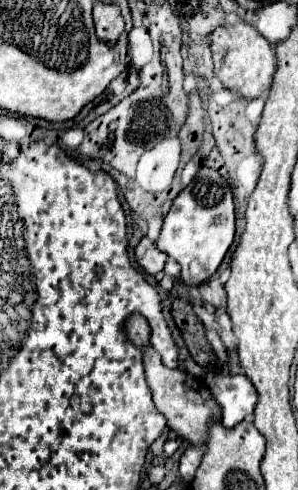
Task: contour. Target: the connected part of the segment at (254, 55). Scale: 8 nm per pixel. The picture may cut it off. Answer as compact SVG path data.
M246 21L234 25L220 25L212 33L212 57L214 57L214 75L222 81L226 89L236 89L244 99L256 99L272 81L276 71L276 55L272 45Z

